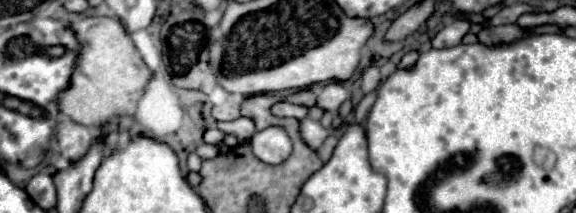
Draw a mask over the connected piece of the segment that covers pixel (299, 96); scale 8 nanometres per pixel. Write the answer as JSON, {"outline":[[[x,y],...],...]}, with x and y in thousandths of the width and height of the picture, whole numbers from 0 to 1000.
{"outline":[[[519,423],[519,432],[512,432],[512,441],[505,441],[505,451],[498,451],[495,460],[498,479],[509,479],[509,488],[547,488],[547,441],[540,432],[540,423]]]}

